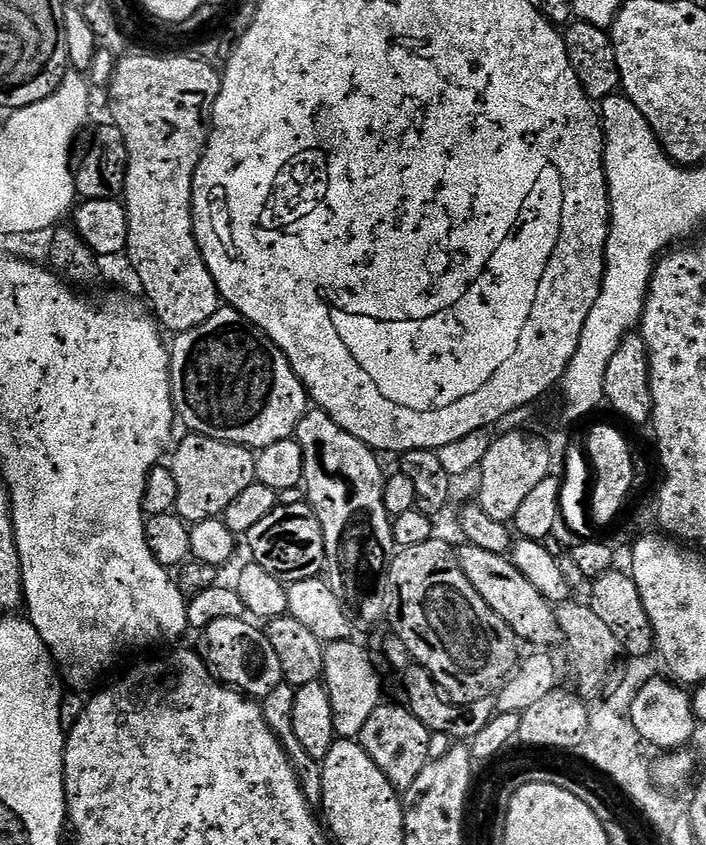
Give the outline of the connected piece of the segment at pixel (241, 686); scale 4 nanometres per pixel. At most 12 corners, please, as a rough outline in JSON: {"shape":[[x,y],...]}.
{"shape":[[210,622],[202,655],[216,679],[249,698],[285,683],[255,623]]}

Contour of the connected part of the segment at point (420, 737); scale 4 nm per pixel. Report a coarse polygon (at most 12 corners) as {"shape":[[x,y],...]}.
{"shape":[[381,703],[358,743],[398,790],[416,788],[433,733]]}

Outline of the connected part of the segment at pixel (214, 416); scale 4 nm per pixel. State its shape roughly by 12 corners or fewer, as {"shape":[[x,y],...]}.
{"shape":[[237,308],[187,332],[182,420],[253,450],[310,393]]}

